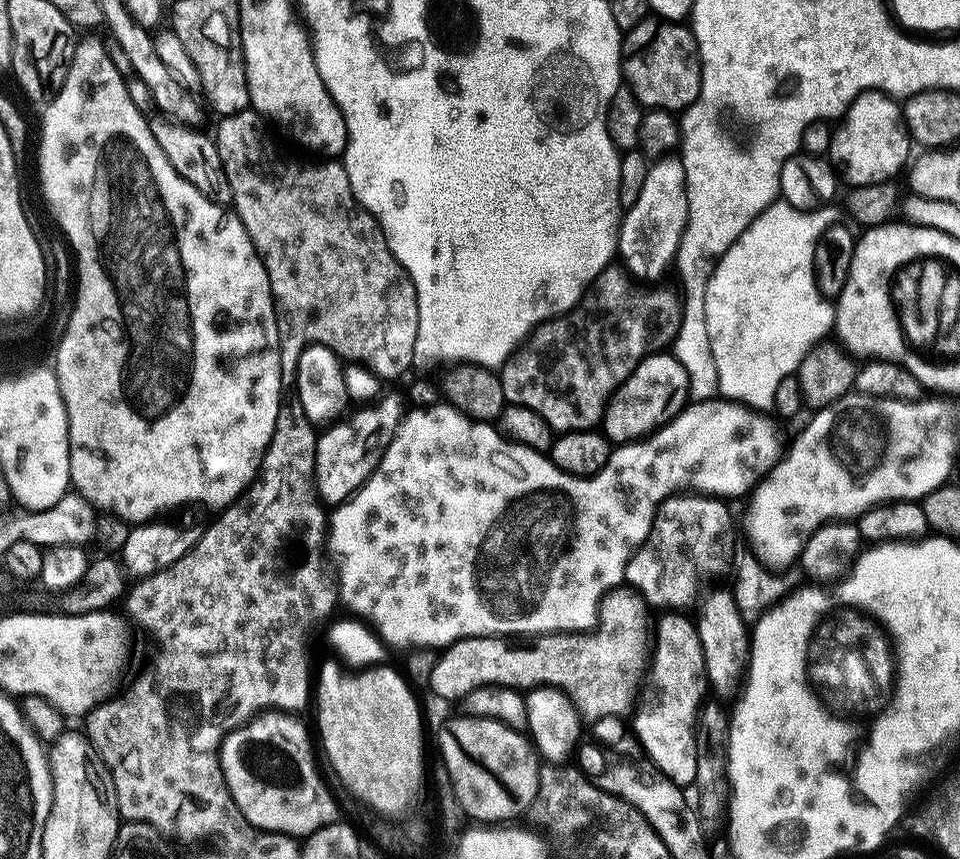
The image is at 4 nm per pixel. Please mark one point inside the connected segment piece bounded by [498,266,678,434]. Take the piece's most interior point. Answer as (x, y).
(566, 370)

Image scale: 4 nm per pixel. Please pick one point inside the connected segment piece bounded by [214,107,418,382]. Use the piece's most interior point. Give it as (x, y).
(336, 283)

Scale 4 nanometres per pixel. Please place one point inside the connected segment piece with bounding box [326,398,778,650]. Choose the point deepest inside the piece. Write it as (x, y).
(458, 532)

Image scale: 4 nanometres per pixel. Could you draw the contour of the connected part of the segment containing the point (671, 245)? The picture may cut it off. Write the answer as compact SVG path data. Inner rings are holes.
M670 155L649 163L646 182L638 193L638 202L623 213L616 238L619 263L633 281L656 280L667 268L669 271L673 267L687 213L683 159Z

